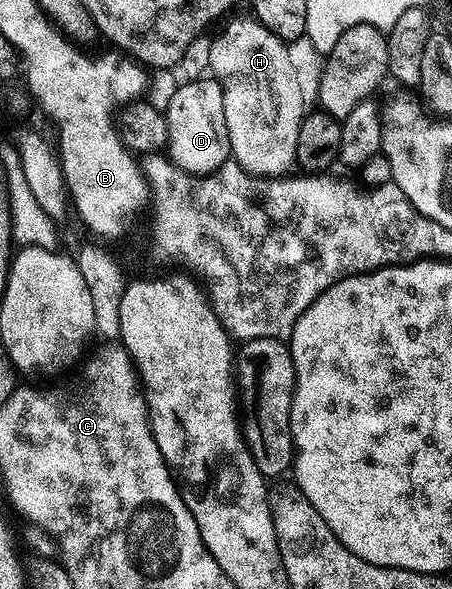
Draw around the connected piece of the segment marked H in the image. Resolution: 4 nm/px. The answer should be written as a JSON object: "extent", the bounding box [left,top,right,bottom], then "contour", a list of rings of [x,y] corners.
{"extent":[210,18,308,178],"contour":[[[253,18],[247,20],[236,20],[226,28],[223,36],[218,36],[210,44],[210,68],[213,79],[218,81],[222,88],[222,97],[224,98],[224,122],[228,126],[228,138],[230,139],[230,156],[240,165],[240,167],[252,176],[264,176],[267,178],[282,178],[293,169],[296,164],[296,138],[300,134],[300,122],[308,105],[302,97],[302,84],[298,81],[298,72],[294,69],[294,60],[290,57],[287,41],[281,40],[276,34],[272,34],[265,26],[259,24]]]}

